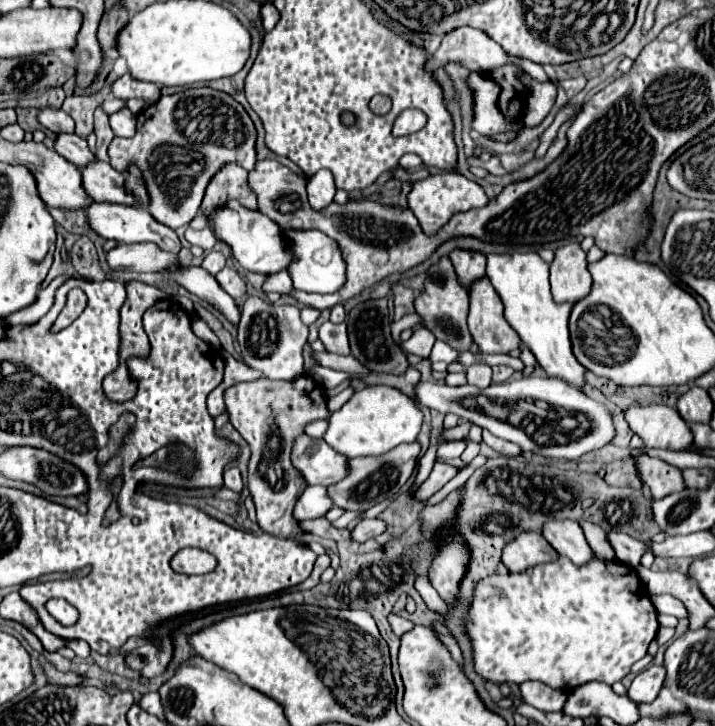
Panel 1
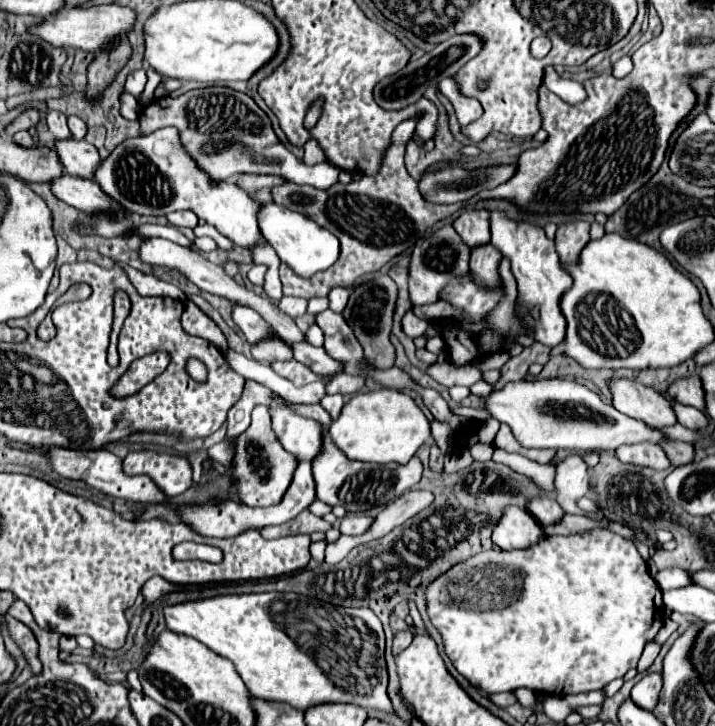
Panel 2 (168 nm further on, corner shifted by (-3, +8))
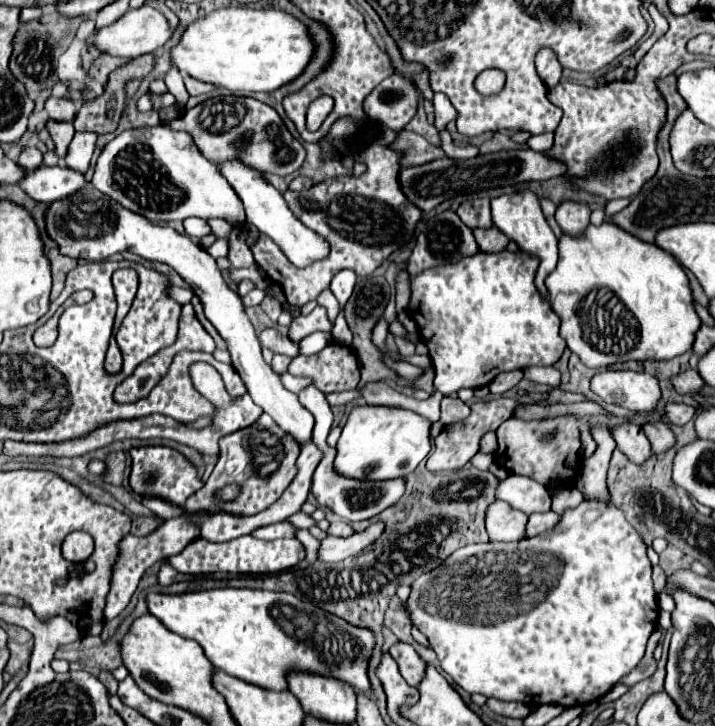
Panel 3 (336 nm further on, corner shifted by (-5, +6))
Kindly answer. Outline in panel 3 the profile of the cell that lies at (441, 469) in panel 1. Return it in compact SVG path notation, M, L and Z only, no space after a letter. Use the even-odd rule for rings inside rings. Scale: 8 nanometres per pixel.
M377 521L373 525L369 525L367 529L353 533L351 537L333 537L327 535L321 541L321 549L319 549L319 561L325 563L335 563L335 561L343 561L347 557L355 557L359 551L363 551L365 547L373 545L379 535L383 535L385 531L385 523Z

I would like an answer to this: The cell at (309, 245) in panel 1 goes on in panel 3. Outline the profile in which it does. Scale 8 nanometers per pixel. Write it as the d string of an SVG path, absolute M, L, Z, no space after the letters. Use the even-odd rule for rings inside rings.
M225 161L219 167L219 171L235 189L235 193L241 197L245 205L245 213L247 213L247 223L255 225L263 235L273 239L295 267L309 267L315 261L321 261L329 255L329 249L331 249L329 243L319 233L311 231L301 221L297 221L293 211L287 207L283 195L269 181L265 181L265 177L259 171L249 169L239 161Z

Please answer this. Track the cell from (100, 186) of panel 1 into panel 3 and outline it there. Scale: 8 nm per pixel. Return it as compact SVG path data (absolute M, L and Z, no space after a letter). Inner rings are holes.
M49 121L47 123L47 129L51 133L51 139L55 143L55 153L59 157L59 165L65 165L65 157L67 157L67 149L69 149L69 143L73 139L73 125L71 123L57 123L57 121Z

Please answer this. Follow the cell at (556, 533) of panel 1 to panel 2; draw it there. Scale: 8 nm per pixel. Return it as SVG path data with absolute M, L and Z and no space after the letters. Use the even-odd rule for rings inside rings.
M535 495L533 499L529 499L527 503L527 511L541 523L541 525L551 525L557 523L563 517L563 509L559 507L559 503L553 497L547 495Z

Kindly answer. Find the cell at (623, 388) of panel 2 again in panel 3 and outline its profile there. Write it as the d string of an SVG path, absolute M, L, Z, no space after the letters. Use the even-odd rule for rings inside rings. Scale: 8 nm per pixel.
M603 371L591 379L591 389L605 401L633 413L653 411L661 399L657 377L635 371Z

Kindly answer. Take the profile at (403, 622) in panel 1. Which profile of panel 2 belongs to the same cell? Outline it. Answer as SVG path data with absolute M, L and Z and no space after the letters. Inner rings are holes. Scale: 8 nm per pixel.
M401 631L401 633L397 633L395 639L393 639L393 655L399 655L411 641L413 641L413 635L411 635L409 631Z

